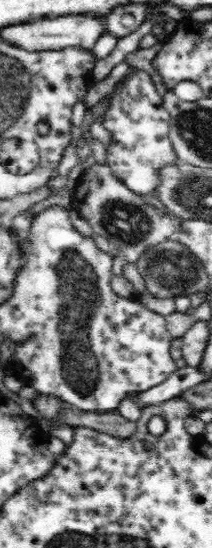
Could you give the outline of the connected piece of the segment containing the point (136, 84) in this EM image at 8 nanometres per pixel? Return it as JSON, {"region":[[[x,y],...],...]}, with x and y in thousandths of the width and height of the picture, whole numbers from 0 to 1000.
{"region":[[[651,128],[524,170],[519,195],[481,228],[528,243],[528,261],[500,272],[509,305],[613,349],[651,359],[717,359],[764,332],[764,310],[835,297],[797,252],[802,208],[764,190],[717,141]]]}

